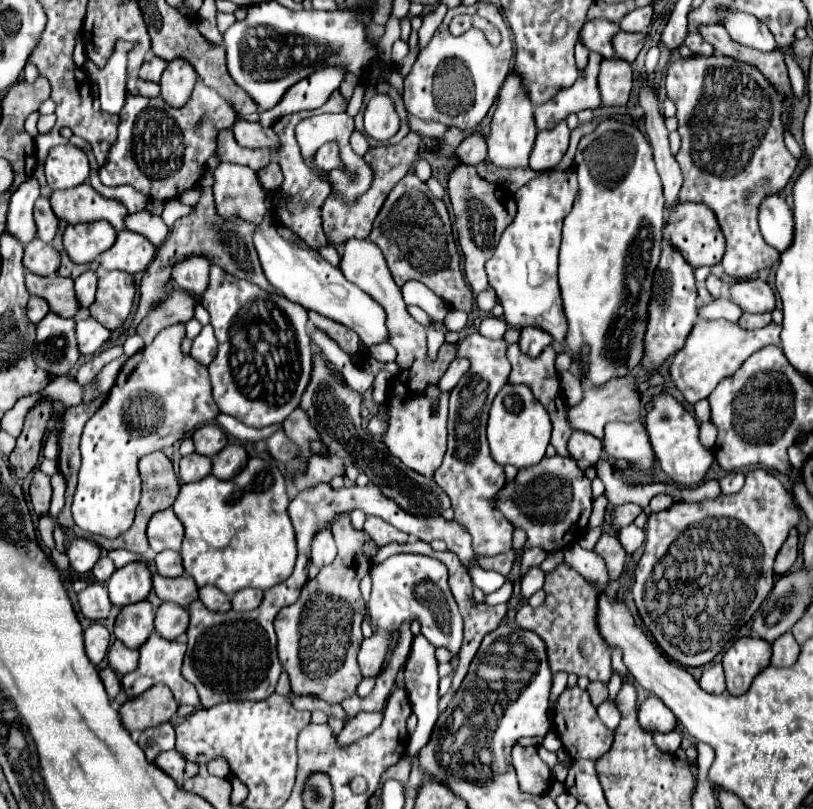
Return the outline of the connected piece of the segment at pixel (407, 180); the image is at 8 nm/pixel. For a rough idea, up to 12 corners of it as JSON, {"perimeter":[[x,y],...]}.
{"perimeter":[[414,173],[370,241],[398,285],[422,281],[472,311],[448,209]]}

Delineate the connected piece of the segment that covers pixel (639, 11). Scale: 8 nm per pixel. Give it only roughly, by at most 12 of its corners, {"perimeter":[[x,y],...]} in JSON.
{"perimeter":[[652,5],[636,7],[620,21],[622,31],[646,31]]}

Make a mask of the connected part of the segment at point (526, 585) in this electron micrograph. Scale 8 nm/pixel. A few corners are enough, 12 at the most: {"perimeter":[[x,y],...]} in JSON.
{"perimeter":[[530,569],[522,579],[522,601],[542,589],[544,571]]}

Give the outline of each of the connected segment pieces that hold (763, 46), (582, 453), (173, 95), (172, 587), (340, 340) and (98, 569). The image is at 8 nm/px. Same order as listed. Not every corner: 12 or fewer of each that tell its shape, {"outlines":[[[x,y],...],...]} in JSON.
{"outlines":[[[716,9],[730,37],[758,51],[776,49],[754,15]],[[574,431],[568,451],[580,465],[602,455],[602,441]],[[184,59],[170,61],[160,95],[180,109],[190,99],[198,75]],[[154,573],[154,591],[162,601],[188,607],[198,601],[190,575],[166,579]],[[310,311],[310,323],[328,333],[346,353],[360,349],[360,337],[346,325]],[[108,555],[100,557],[92,575],[104,583],[114,573],[114,563]]]}

